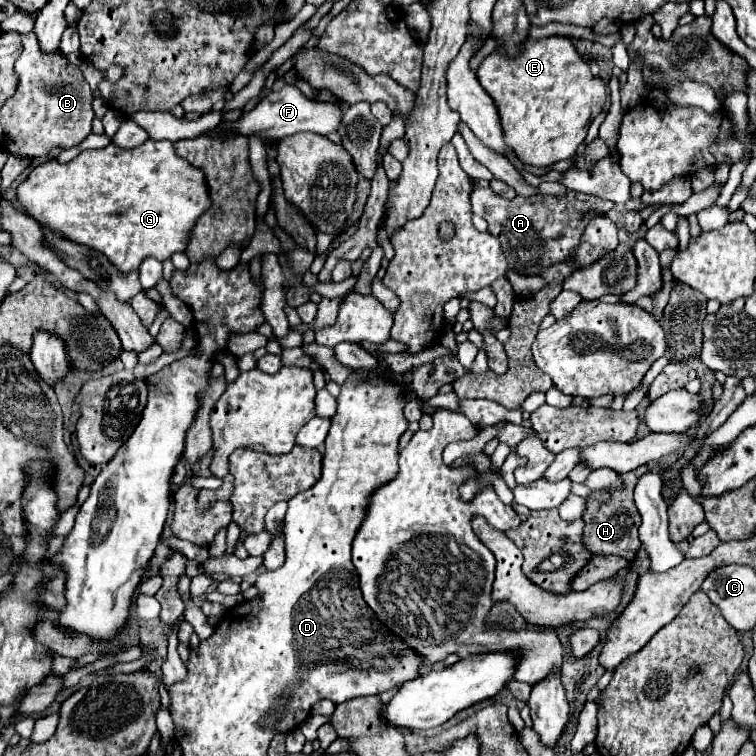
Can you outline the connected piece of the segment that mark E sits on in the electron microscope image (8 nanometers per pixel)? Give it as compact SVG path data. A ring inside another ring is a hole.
M559 35L543 39L527 37L527 41L523 41L523 45L519 47L517 55L509 55L503 49L495 49L479 65L477 79L481 87L493 97L499 109L501 125L505 131L505 143L511 145L511 149L517 153L517 157L523 163L535 167L545 167L555 161L573 157L577 147L585 141L591 121L603 111L607 99L605 81L589 71L589 67L583 63L581 55L577 53L573 41L569 37L559 37Z

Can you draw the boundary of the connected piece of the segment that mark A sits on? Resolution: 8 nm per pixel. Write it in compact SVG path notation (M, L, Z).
M477 187L471 193L473 213L481 215L489 223L489 233L501 241L507 265L511 271L531 277L541 275L543 269L571 261L579 239L593 217L605 215L615 203L591 197L585 193L567 191L561 197L539 195L539 197L515 197L511 201L495 197L491 189Z

